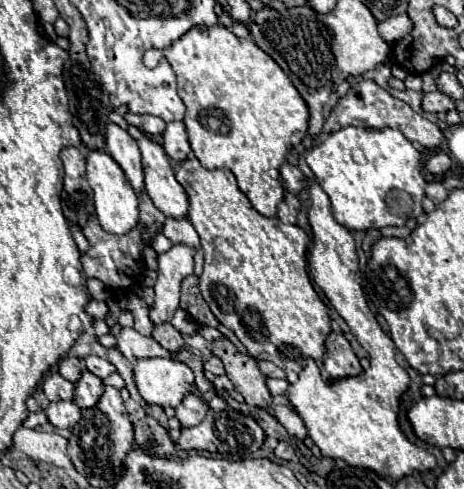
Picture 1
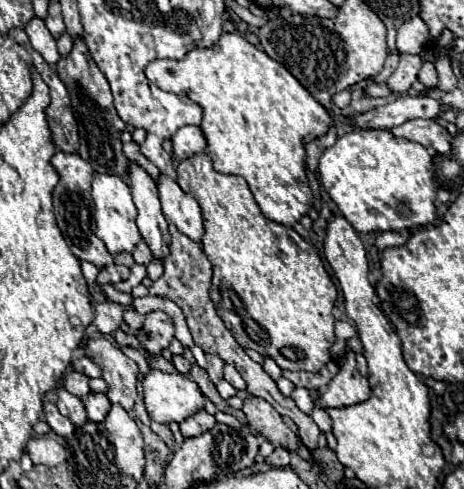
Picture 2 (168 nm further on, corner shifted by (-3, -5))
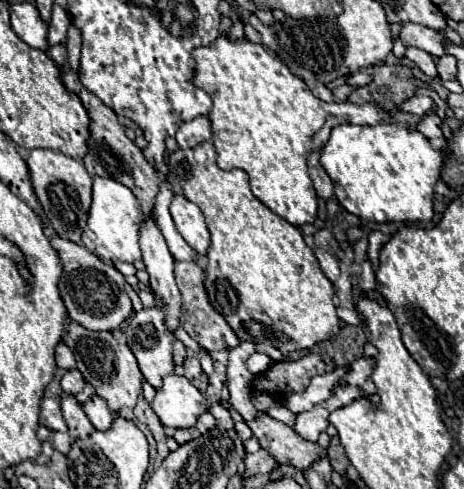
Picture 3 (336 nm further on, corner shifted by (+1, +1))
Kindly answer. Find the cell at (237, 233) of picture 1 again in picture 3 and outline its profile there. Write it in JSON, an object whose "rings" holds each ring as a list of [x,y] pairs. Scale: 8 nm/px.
{"rings":[[[211,141],[193,149],[177,149],[167,155],[169,175],[181,185],[183,195],[199,205],[205,215],[205,223],[211,231],[211,247],[207,253],[207,277],[205,289],[211,305],[227,319],[227,315],[243,317],[241,323],[249,327],[249,333],[237,333],[241,341],[267,343],[283,353],[297,349],[311,349],[315,343],[331,339],[339,333],[341,321],[333,305],[333,285],[321,271],[313,251],[305,245],[297,227],[283,221],[267,205],[263,205],[249,187],[249,177],[241,169],[223,171],[217,167],[217,151]]]}

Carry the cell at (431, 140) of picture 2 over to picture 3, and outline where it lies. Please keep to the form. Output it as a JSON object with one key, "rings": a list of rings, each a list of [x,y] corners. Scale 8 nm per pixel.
{"rings":[[[429,113],[429,115],[423,115],[423,119],[417,125],[417,131],[421,131],[427,139],[437,139],[437,137],[443,137],[441,125],[443,121],[435,113]]]}

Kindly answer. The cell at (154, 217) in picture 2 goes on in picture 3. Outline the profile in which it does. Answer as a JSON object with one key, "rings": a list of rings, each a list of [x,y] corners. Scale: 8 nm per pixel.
{"rings":[[[145,219],[141,225],[141,253],[143,263],[149,273],[151,291],[157,305],[165,311],[165,325],[175,333],[181,325],[181,293],[173,277],[173,257],[167,249],[167,243],[155,223],[155,219]]]}

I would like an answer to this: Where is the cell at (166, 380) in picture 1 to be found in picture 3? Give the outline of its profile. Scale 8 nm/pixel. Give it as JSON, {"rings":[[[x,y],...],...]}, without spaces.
{"rings":[[[179,375],[163,379],[163,387],[157,391],[151,407],[161,423],[173,429],[193,427],[197,417],[209,409],[205,395],[189,379]]]}

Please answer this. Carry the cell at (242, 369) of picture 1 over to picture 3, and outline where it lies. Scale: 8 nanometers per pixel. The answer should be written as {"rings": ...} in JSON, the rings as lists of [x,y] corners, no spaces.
{"rings":[[[261,415],[247,425],[257,437],[261,449],[265,449],[279,465],[293,465],[305,473],[313,463],[327,457],[327,451],[319,443],[303,441],[289,425],[267,415]]]}

